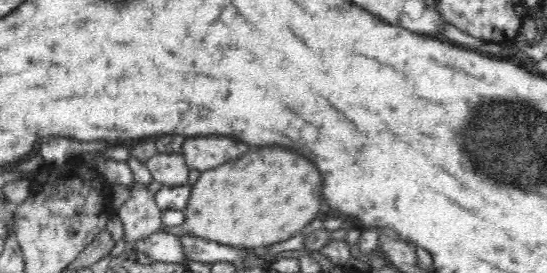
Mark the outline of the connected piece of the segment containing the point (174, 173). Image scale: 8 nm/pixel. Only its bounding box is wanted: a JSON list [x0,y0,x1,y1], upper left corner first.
[145,153,190,186]

